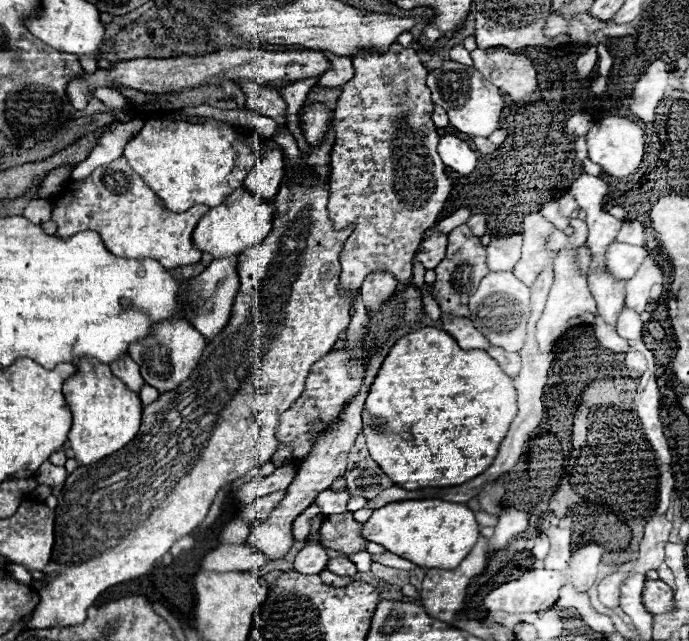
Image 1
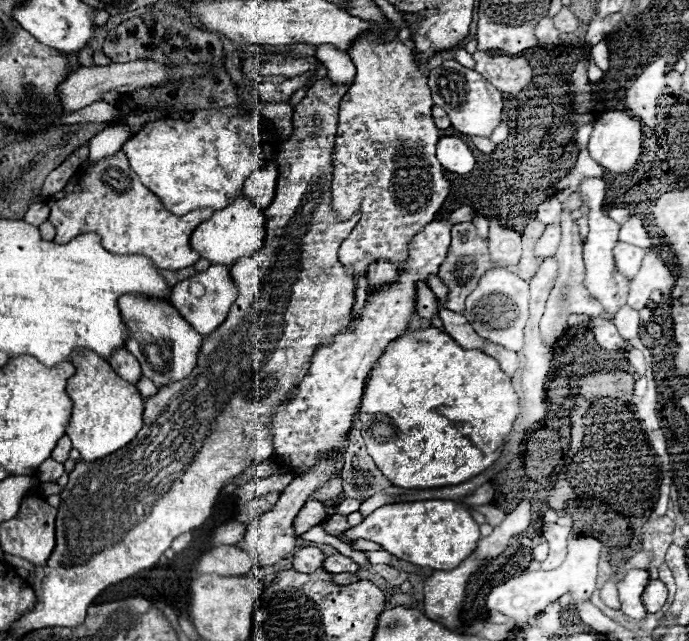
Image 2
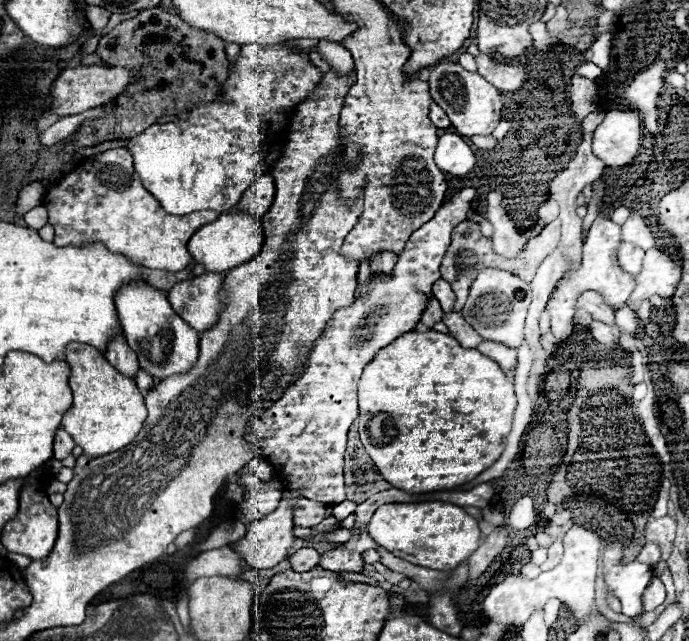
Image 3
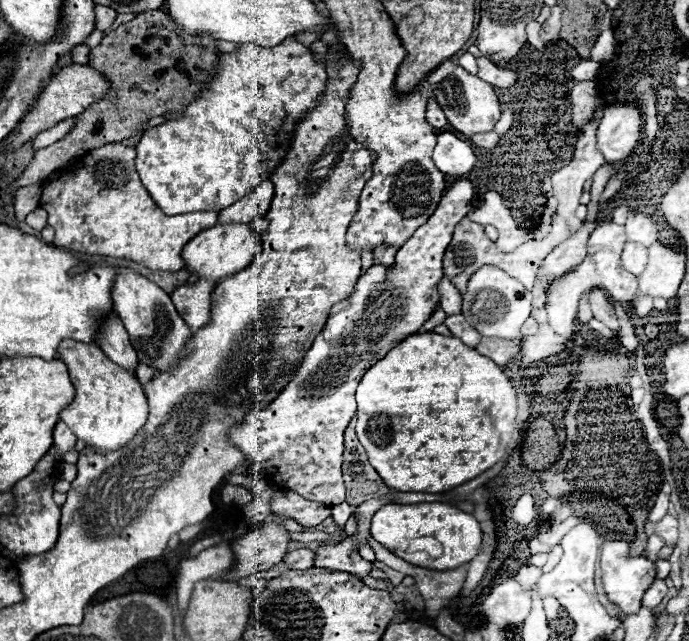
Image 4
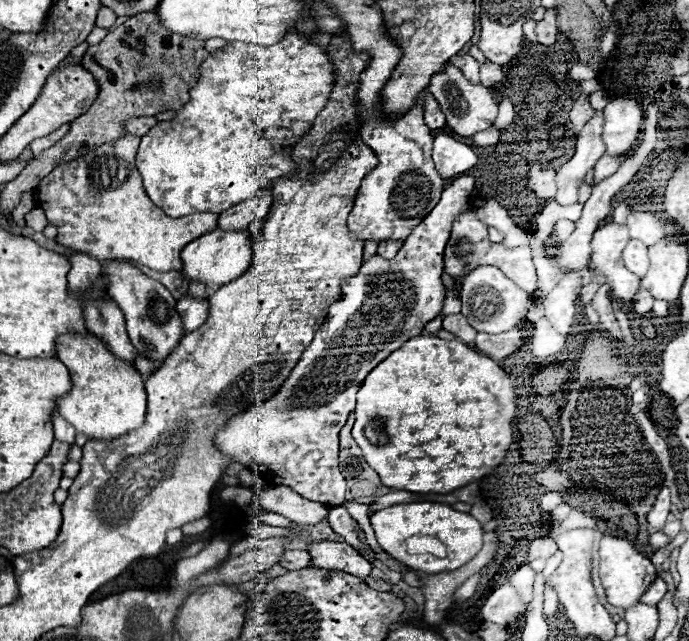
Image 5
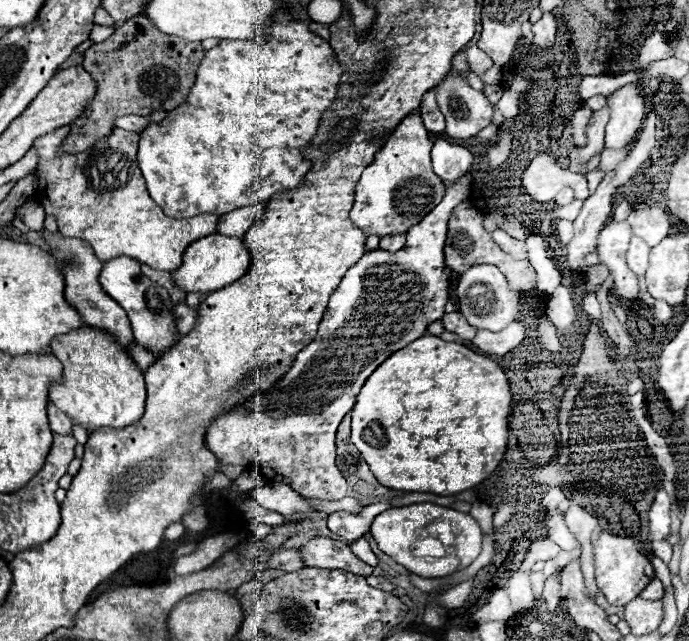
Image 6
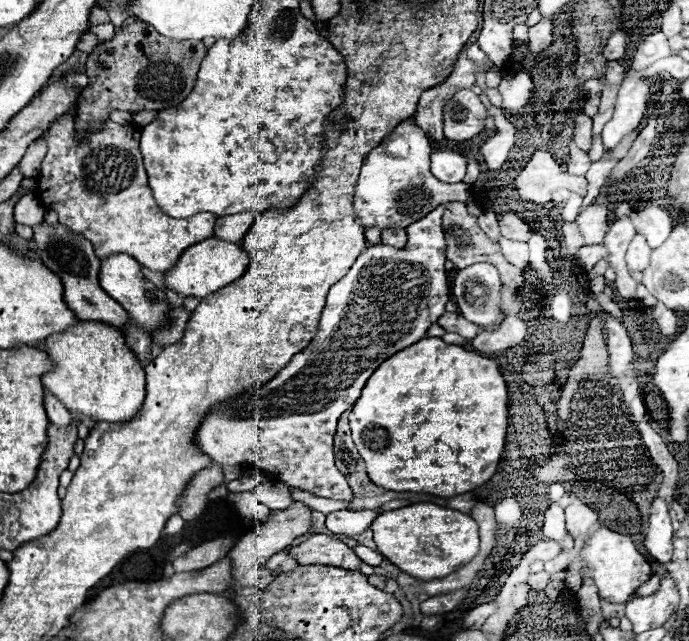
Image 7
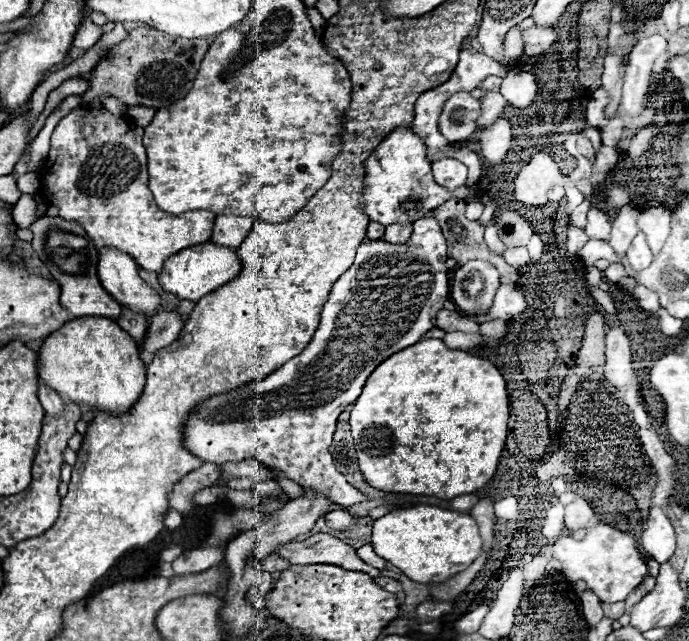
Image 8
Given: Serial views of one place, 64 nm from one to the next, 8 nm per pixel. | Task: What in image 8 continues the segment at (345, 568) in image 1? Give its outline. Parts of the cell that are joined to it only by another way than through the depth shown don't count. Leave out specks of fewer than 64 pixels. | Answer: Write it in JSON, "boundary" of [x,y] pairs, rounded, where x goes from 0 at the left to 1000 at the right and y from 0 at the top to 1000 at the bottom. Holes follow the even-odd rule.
{"boundary":[[[456,833],[441,846],[418,846],[406,852],[401,864],[409,864],[421,880],[491,880],[502,889],[522,889],[552,899],[549,886],[540,886],[520,871],[517,858],[479,833]]]}

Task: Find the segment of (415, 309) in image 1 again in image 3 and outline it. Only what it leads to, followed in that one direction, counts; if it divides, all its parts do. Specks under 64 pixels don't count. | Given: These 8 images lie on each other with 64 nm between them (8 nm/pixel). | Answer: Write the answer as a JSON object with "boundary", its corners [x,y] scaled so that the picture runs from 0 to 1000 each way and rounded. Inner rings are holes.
{"boundary":[[[415,761],[409,771],[409,780],[406,780],[406,789],[395,802],[366,814],[360,824],[360,833],[345,842],[345,852],[343,852],[343,846],[337,849],[340,858],[354,871],[354,877],[363,889],[398,886],[403,877],[409,877],[418,867],[418,861],[430,842],[430,836],[424,833],[424,783],[427,783],[427,777],[435,777],[435,764]]]}

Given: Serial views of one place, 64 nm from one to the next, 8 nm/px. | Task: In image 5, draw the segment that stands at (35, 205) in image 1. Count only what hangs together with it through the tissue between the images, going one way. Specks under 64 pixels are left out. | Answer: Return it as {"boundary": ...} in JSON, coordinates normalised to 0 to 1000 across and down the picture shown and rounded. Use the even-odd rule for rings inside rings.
{"boundary":[[[49,324],[49,328],[44,328],[44,331],[35,337],[35,343],[38,343],[38,349],[41,349],[44,356],[49,356],[52,362],[61,362],[61,359],[67,356],[67,349],[70,349],[67,334],[64,334],[61,324]]]}

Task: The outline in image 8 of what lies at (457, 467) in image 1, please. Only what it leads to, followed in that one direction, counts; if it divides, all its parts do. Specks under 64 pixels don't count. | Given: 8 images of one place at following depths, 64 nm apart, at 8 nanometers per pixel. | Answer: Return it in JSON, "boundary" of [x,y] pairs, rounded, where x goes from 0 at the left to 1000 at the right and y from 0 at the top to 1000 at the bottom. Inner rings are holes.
{"boundary":[[[610,530],[569,552],[537,583],[508,643],[511,683],[522,736],[534,758],[575,771],[618,771],[642,780],[685,771],[720,739],[737,680],[737,612],[723,574],[671,546],[653,546],[642,530]]]}

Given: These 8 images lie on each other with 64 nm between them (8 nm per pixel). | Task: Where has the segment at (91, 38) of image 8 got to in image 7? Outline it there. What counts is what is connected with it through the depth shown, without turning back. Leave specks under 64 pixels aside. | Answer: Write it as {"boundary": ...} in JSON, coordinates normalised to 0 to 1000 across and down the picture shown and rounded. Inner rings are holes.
{"boundary":[[[128,47],[118,56],[115,66],[110,70],[110,76],[129,84],[134,81],[134,76],[138,75],[136,70],[141,70],[142,67],[144,62],[141,56]]]}

